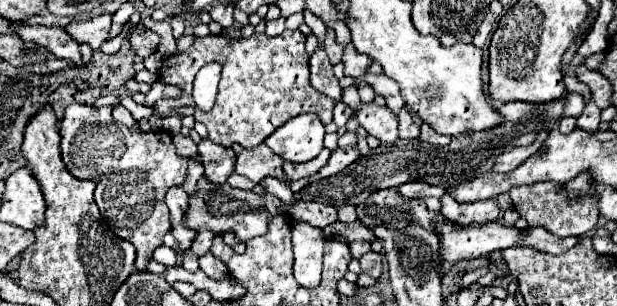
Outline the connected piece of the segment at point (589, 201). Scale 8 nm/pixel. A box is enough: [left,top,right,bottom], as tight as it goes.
[510,182,600,236]

